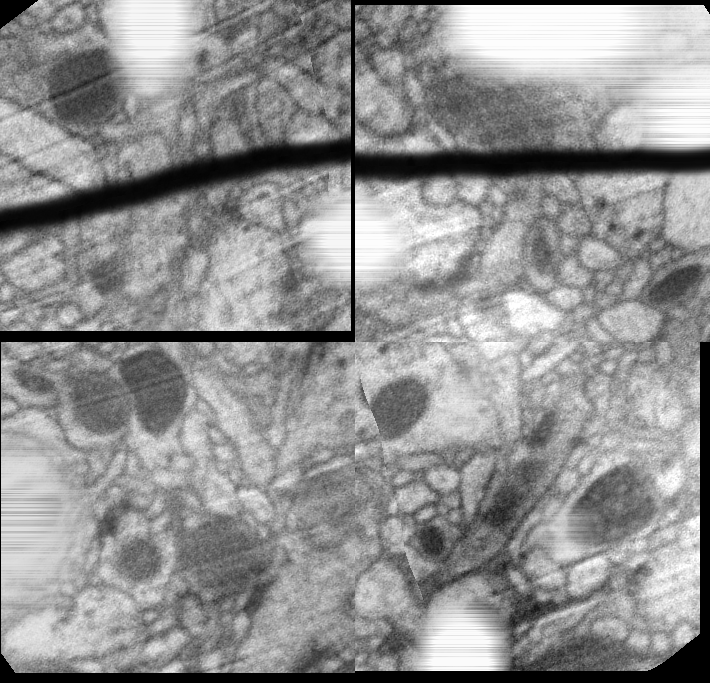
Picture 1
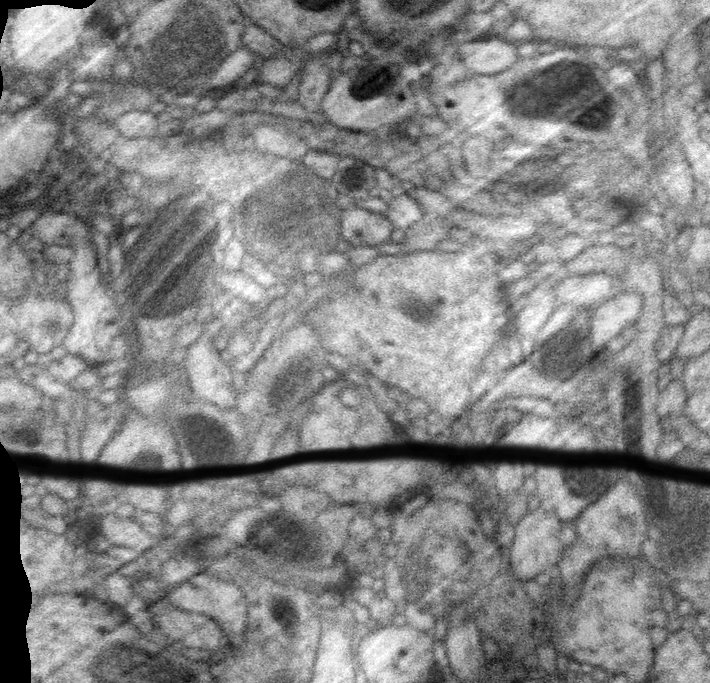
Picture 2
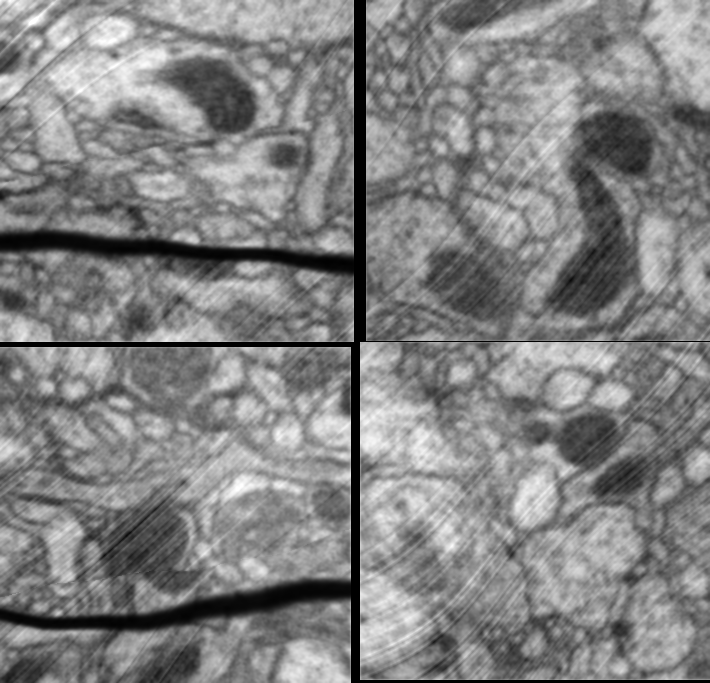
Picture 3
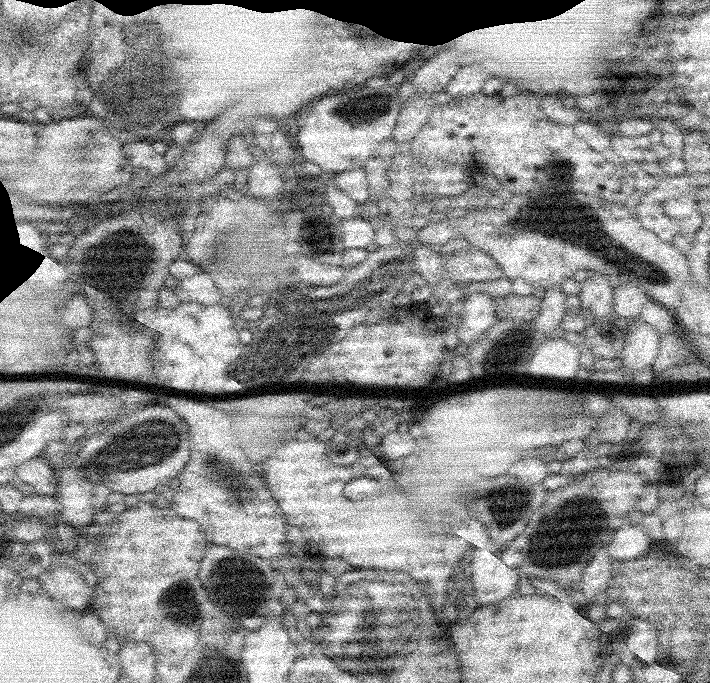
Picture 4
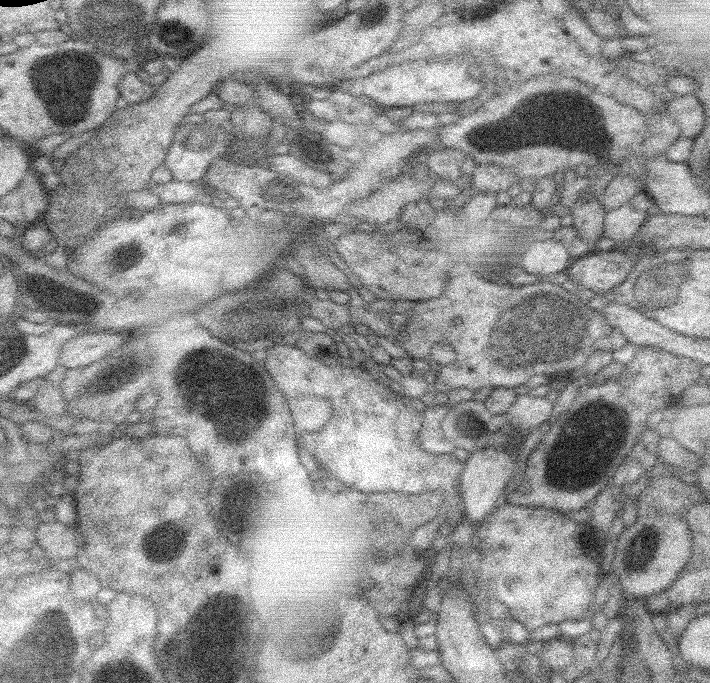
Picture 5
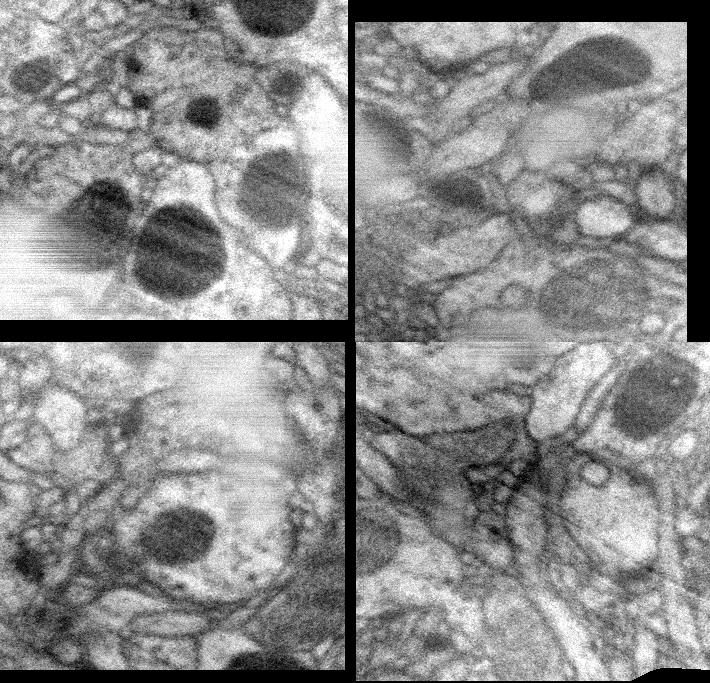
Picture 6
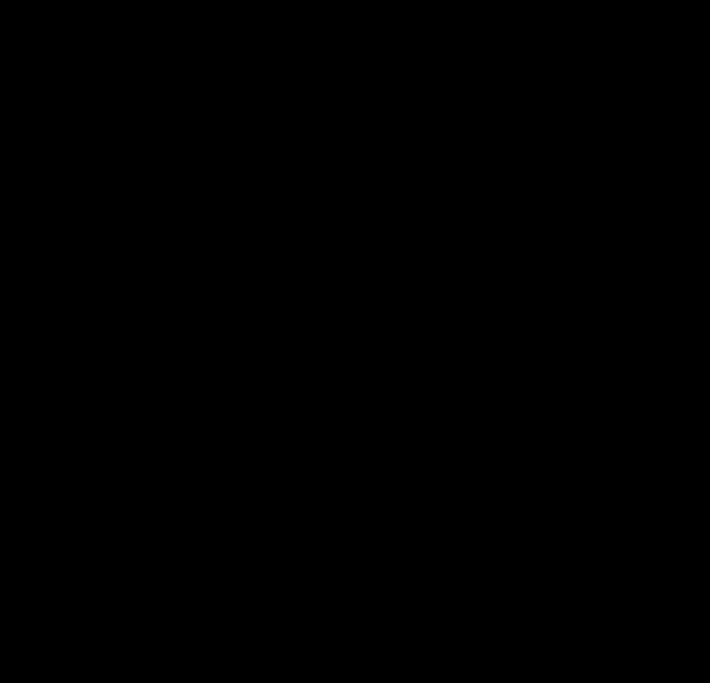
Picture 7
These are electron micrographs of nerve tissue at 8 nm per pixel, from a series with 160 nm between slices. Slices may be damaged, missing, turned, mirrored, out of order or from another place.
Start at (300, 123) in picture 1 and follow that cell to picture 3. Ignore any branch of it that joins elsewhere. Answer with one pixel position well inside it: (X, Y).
(537, 502)

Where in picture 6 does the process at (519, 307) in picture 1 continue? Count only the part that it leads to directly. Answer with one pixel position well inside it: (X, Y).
(599, 218)

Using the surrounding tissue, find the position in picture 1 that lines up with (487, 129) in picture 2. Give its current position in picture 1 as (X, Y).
(559, 513)

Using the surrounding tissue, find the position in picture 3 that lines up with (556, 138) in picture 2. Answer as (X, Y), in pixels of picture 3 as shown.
(166, 123)

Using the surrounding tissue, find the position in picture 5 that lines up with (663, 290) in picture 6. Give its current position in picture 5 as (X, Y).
(605, 315)

